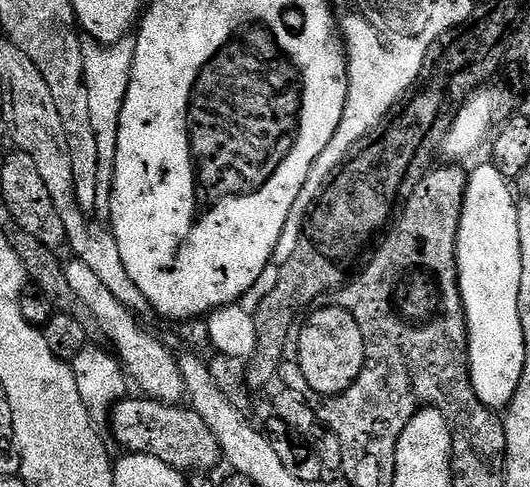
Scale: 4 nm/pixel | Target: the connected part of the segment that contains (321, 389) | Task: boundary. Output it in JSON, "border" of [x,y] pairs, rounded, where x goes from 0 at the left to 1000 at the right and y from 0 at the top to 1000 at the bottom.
{"border":[[[600,630],[581,643],[575,665],[575,692],[557,704],[557,719],[577,793],[606,817],[655,803],[672,784],[675,747],[687,733],[685,694],[670,653],[645,632]]]}

